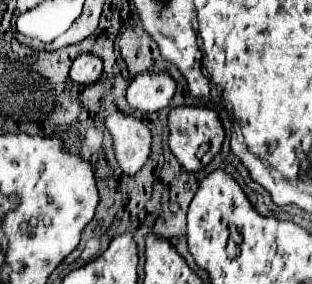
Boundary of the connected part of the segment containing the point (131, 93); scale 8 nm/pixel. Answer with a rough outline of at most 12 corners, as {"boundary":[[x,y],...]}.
{"boundary":[[145,72],[127,88],[131,110],[151,114],[175,94],[169,74]]}

